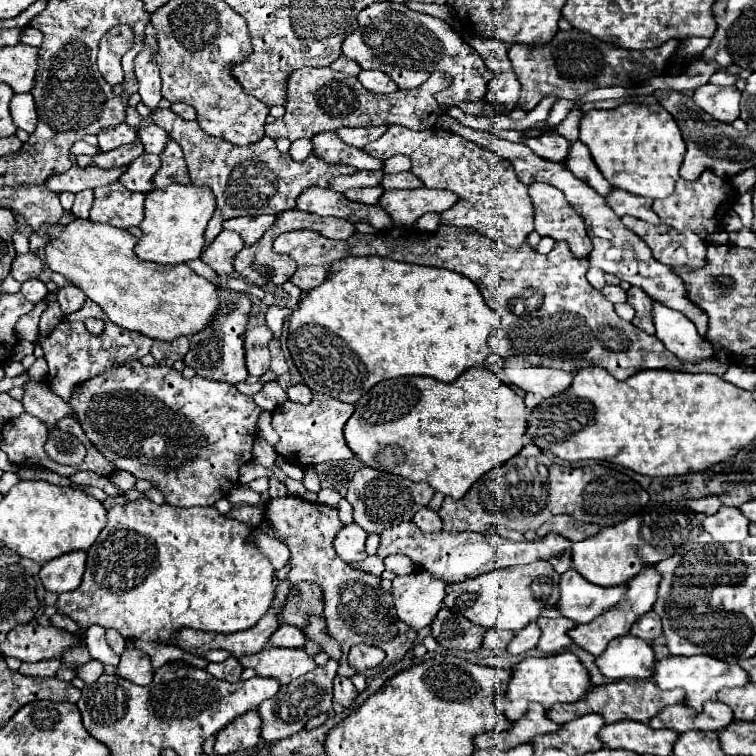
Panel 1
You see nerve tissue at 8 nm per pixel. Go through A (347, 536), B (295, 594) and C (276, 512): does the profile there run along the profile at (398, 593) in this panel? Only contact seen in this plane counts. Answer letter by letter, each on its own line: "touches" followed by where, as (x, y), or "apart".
A: apart
B: apart
C: touches (398, 616)

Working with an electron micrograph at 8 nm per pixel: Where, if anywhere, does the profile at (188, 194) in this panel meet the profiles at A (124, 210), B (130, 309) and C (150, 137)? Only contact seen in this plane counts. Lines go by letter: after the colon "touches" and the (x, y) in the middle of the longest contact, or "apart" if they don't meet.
A: touches (144, 209)
B: touches (150, 260)
C: apart

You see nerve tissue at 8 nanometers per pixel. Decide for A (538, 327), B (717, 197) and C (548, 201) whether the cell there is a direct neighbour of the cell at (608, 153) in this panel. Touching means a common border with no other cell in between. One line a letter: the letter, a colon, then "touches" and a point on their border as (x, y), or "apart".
A: apart
B: touches (671, 193)
C: apart

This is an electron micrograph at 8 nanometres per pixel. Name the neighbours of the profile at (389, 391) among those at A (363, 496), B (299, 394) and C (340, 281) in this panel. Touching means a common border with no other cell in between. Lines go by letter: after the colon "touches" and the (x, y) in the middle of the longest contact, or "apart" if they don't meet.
A: touches (400, 476)
B: apart
C: touches (418, 375)

